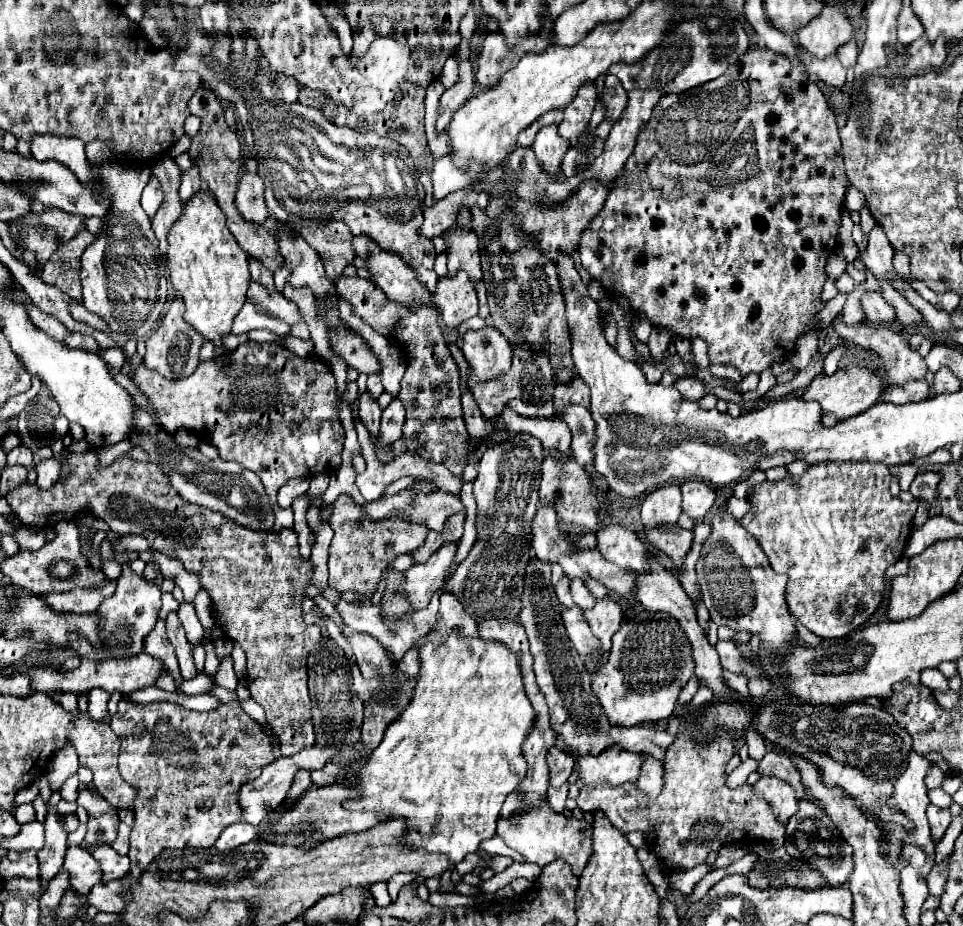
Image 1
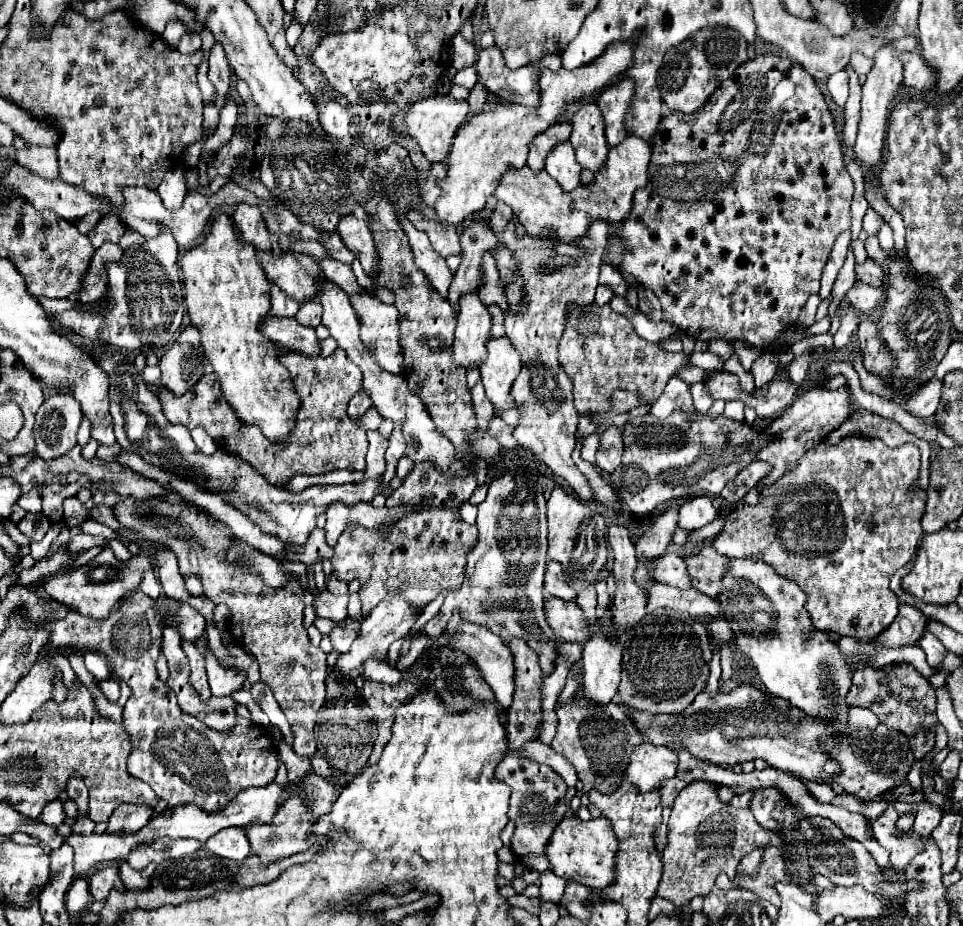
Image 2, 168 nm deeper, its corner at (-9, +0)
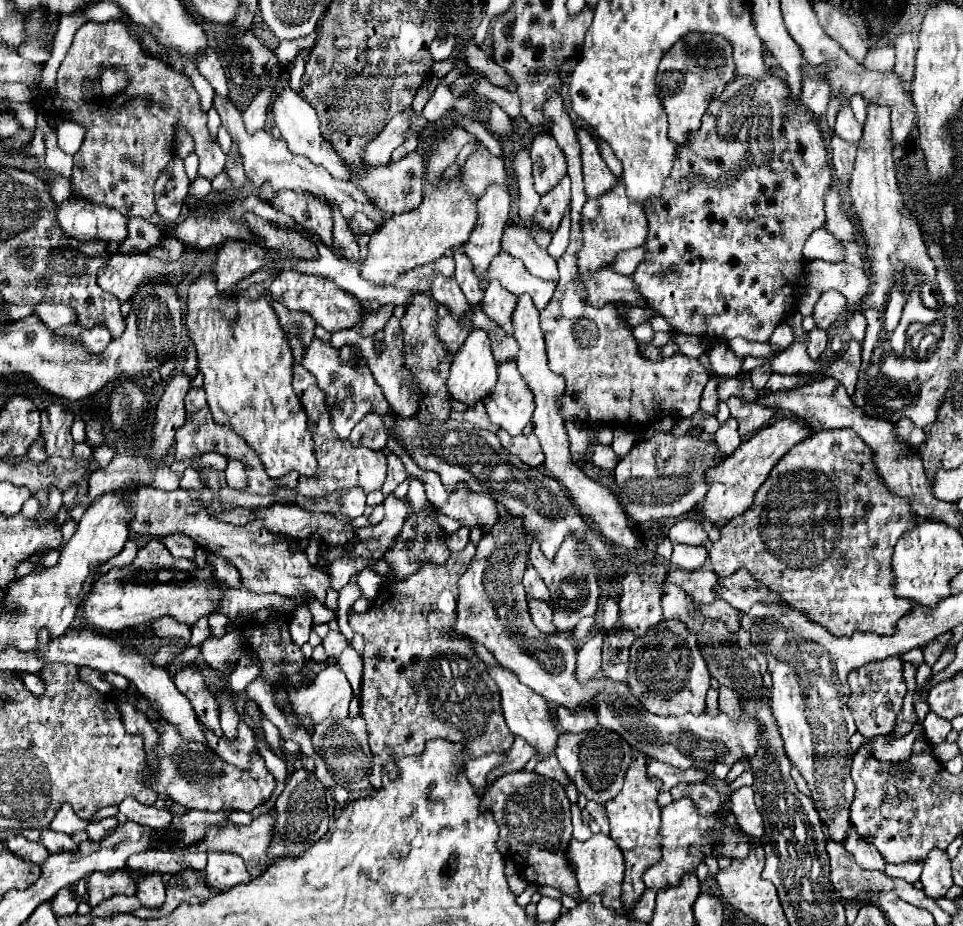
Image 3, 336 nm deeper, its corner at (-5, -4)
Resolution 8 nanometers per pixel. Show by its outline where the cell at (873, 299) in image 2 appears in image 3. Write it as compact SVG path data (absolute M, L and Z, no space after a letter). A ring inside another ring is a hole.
M837 290L823 292L819 302L815 304L815 310L813 310L817 326L827 330L833 322L837 322L841 318L845 308L847 308L847 300L845 300L845 296L841 292L837 292Z

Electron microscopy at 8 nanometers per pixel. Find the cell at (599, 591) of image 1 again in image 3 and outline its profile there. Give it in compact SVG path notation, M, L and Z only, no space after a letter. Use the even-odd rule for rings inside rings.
M612 598L606 599L603 604L603 625L607 631L613 631L613 628L615 628L618 612L618 603Z

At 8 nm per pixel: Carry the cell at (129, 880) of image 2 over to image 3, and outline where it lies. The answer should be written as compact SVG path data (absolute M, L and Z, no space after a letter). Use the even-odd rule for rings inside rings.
M153 872L153 874L141 874L137 880L137 892L135 896L149 908L157 908L161 906L161 902L165 900L165 884L163 884L163 876Z

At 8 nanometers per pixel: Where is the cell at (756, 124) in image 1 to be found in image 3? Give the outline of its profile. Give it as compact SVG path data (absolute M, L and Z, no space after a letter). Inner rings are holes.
M769 72L763 80L753 78L735 78L731 80L723 94L713 98L709 104L703 124L697 132L687 134L689 140L677 146L675 158L673 158L673 170L669 172L663 194L655 200L651 200L645 206L645 216L649 224L647 240L643 244L645 248L645 260L637 266L637 270L631 274L635 284L639 286L639 292L649 302L649 306L659 312L673 330L681 334L693 334L703 338L721 338L721 340L733 340L737 336L753 342L767 342L773 334L773 330L789 316L791 310L795 310L805 294L807 282L805 282L805 258L803 258L803 244L807 242L809 234L813 230L825 228L825 192L831 188L833 182L833 170L827 160L827 148L823 142L823 134L819 128L819 120L803 106L803 102L793 102L789 94L789 86L785 80Z

